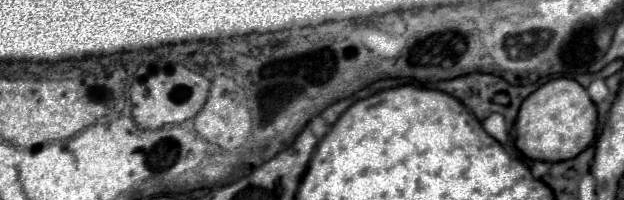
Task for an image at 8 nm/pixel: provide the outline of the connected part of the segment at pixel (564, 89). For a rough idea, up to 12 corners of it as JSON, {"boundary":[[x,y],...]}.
{"boundary":[[570,78],[532,92],[516,146],[532,158],[578,156],[596,136],[596,104]]}

